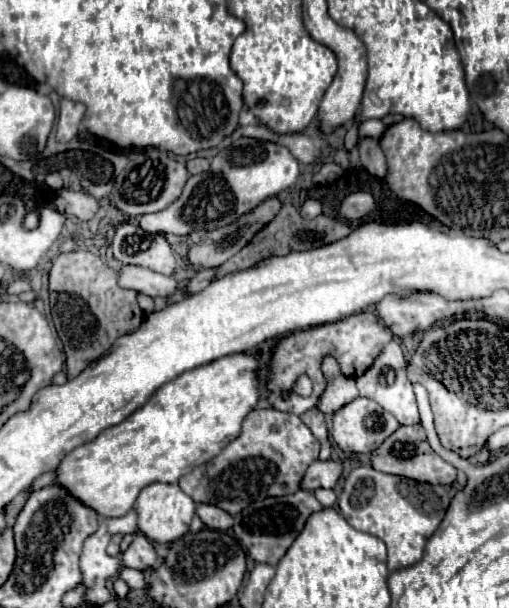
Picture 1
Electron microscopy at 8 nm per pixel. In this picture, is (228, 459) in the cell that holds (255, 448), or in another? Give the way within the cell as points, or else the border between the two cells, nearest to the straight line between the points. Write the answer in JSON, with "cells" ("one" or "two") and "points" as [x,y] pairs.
{"cells":"one","points":[[241,453]]}

